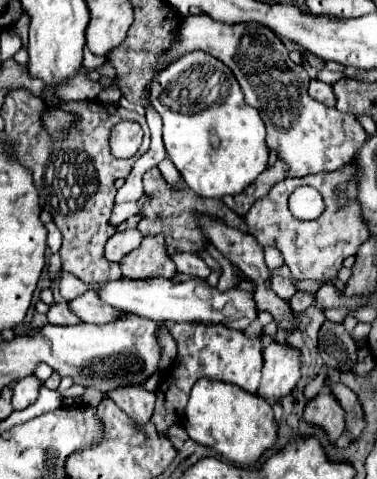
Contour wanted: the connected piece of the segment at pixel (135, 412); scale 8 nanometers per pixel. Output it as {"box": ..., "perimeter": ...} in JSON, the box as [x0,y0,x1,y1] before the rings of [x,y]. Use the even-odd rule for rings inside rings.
{"box":[110,387,156,425],"perimeter":[[[120,387],[110,393],[110,399],[138,425],[146,425],[154,411],[156,395],[148,393],[144,387]]]}

